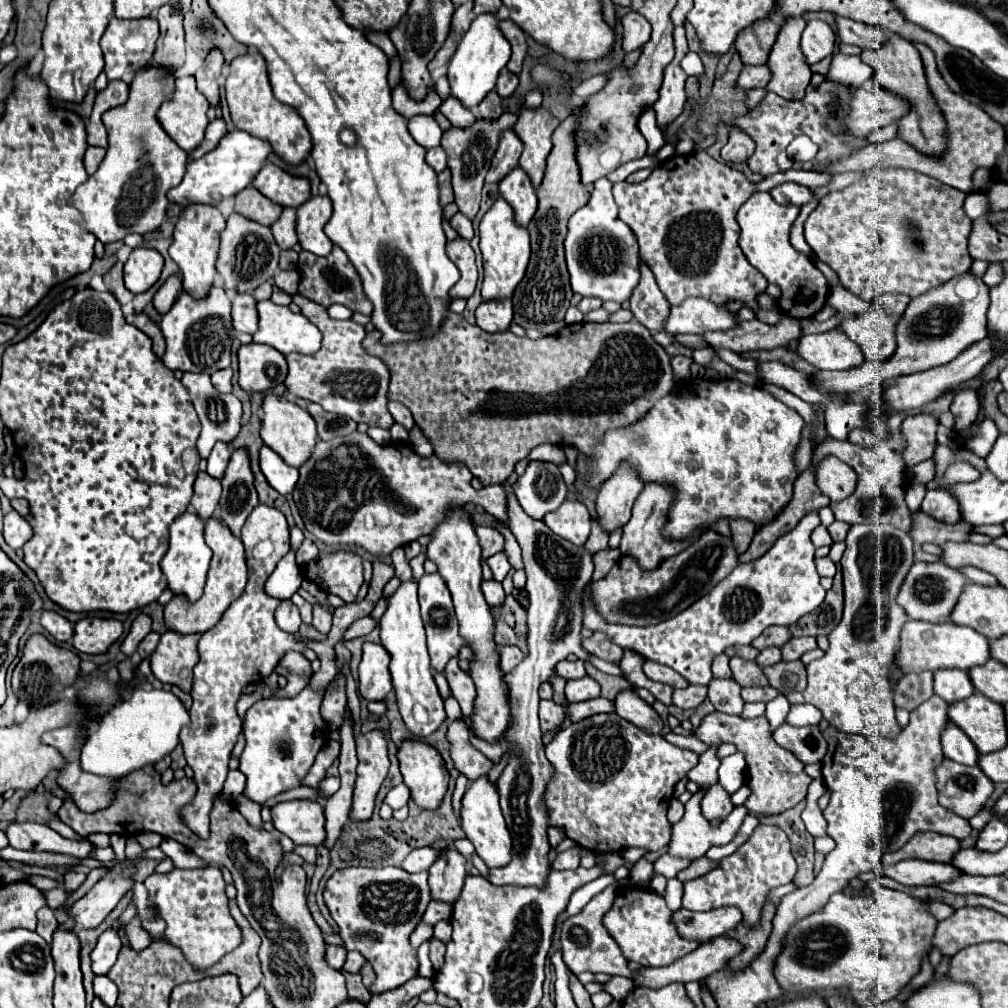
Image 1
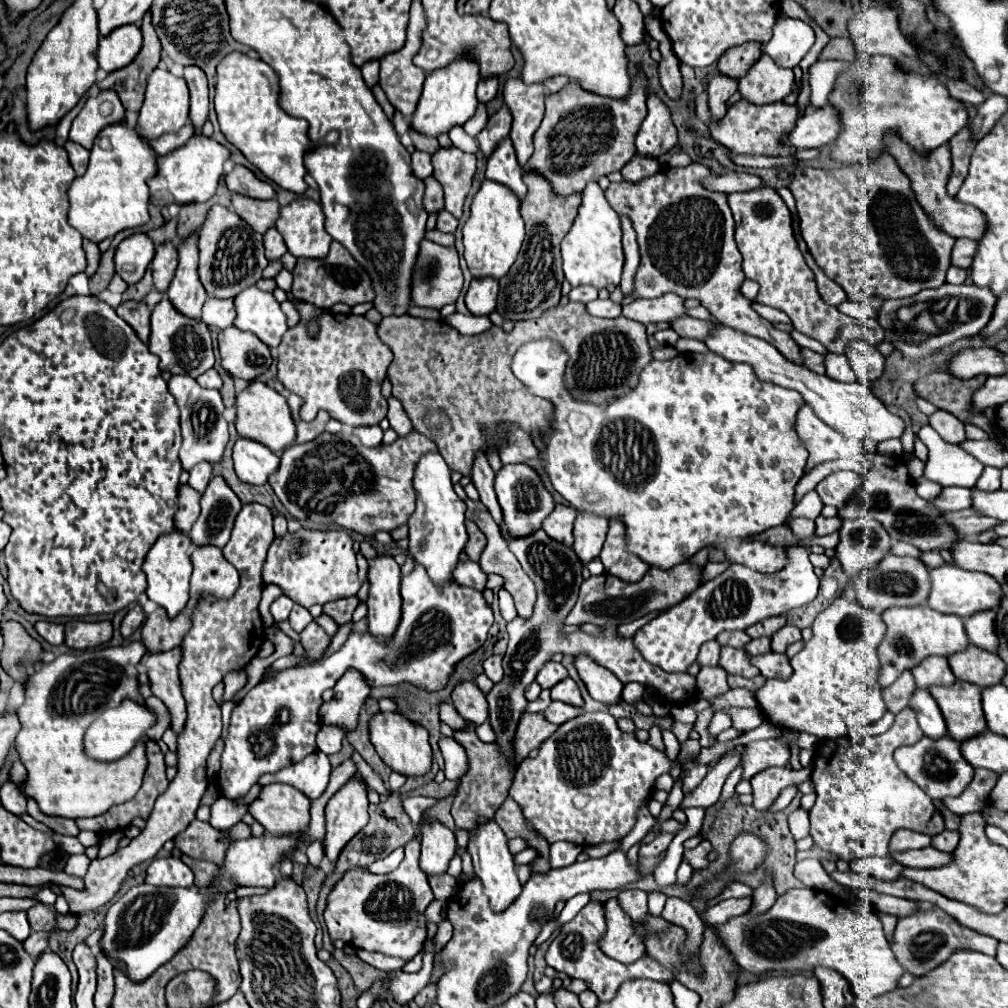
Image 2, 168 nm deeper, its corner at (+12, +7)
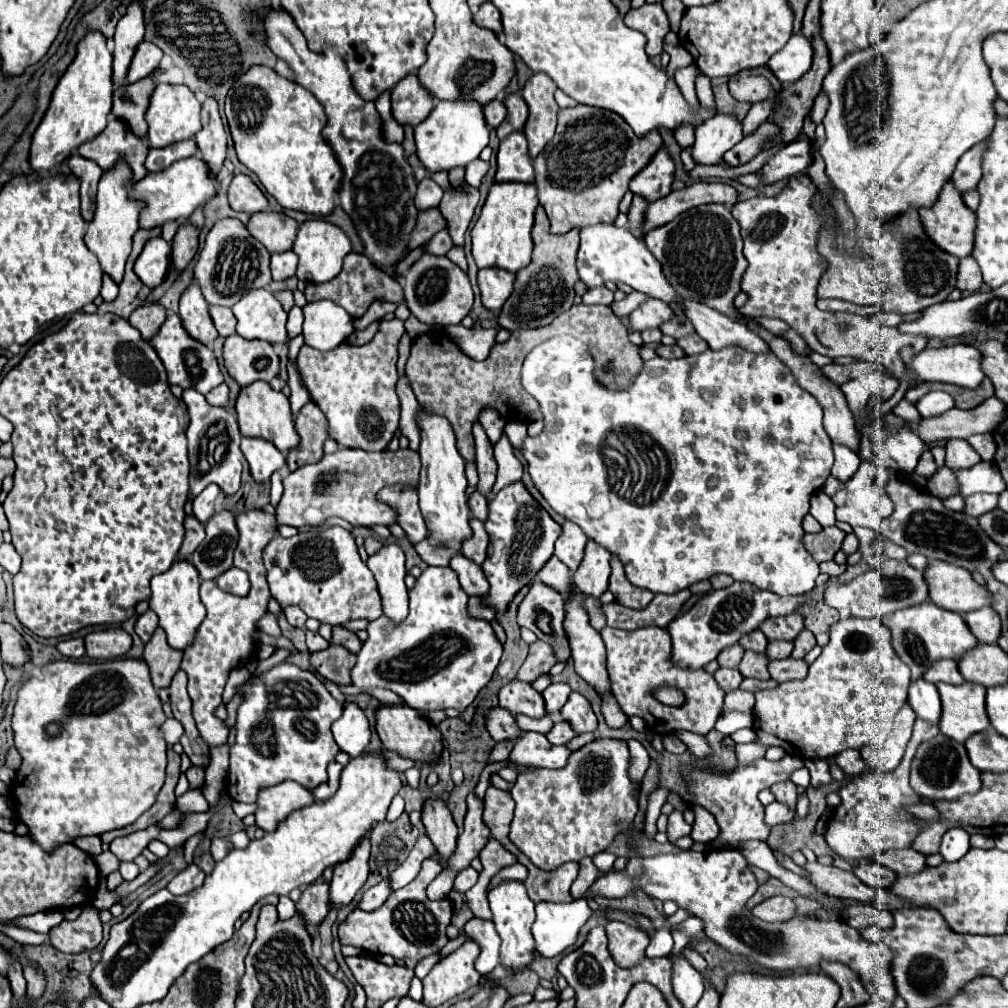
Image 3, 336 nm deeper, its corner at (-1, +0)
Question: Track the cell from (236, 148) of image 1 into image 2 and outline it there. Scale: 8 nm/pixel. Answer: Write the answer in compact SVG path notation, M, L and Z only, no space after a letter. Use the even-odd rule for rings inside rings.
M188 123L180 131L162 135L156 141L152 141L152 149L156 151L156 155L164 155L164 157L160 157L156 177L152 177L148 181L150 201L154 205L164 207L164 205L170 205L172 201L178 203L178 205L204 203L204 201L208 201L216 193L218 181L224 175L222 165L230 159L230 151L222 143L218 143L214 137L206 137L202 133L200 135L194 135L194 133L196 133L194 127Z

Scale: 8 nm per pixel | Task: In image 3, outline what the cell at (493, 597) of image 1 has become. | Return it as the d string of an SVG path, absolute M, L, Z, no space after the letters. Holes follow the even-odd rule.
M457 554L449 560L449 568L459 576L461 586L469 596L483 596L489 592L489 582L487 582L481 566L469 562L469 558Z

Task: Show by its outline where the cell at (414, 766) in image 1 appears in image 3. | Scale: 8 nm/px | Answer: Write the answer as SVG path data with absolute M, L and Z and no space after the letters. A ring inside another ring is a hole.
M381 704L375 712L375 730L387 750L397 752L403 758L411 758L417 762L435 762L441 752L441 732L431 724L431 720L423 718L421 712L409 708L407 704Z

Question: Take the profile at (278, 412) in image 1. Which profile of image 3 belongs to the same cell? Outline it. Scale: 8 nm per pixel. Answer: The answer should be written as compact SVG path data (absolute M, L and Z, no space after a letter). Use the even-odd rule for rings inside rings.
M253 382L245 388L241 388L237 400L235 400L235 412L237 412L237 424L239 432L243 436L255 436L273 442L281 454L287 454L291 448L297 446L297 432L293 424L293 414L289 408L289 398L283 392L275 392L267 382Z

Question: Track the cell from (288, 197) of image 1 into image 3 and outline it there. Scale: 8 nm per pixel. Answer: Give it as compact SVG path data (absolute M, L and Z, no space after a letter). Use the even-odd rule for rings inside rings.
M237 174L231 180L229 190L227 190L227 198L229 198L229 206L237 212L255 214L255 212L261 212L267 208L267 198L257 188L257 184L245 174Z

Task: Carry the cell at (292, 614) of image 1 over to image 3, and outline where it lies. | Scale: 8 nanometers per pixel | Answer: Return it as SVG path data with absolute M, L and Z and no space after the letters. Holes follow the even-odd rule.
M289 606L289 608L285 608L283 612L285 612L287 622L289 622L291 626L295 626L295 628L303 628L303 626L305 626L307 616L305 616L305 612L303 612L299 606Z

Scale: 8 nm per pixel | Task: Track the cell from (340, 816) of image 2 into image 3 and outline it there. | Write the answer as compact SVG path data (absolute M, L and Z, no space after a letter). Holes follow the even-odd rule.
M363 838L353 858L341 862L333 870L333 880L329 888L329 906L341 908L349 904L355 898L357 890L365 884L367 876L369 876L369 838Z

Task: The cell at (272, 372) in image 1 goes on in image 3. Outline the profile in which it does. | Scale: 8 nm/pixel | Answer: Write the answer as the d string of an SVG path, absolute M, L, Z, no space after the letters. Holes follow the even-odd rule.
M239 334L225 338L223 360L229 376L239 386L249 386L255 380L271 382L279 370L279 356L265 340L245 340Z

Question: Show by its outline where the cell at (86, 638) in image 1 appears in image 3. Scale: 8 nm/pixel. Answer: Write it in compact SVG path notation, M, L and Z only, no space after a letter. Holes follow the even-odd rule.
M123 628L95 630L85 636L85 650L89 658L119 658L131 648L131 636Z

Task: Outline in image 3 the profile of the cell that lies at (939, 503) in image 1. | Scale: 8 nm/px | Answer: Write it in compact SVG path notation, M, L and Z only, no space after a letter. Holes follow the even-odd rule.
M973 494L967 498L967 508L965 508L965 514L969 516L981 516L985 514L987 510L993 510L997 508L997 494Z

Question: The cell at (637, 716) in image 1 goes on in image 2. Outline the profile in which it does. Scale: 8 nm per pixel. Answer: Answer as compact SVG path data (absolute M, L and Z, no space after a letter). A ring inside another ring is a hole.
M580 655L576 657L576 669L582 677L582 681L588 687L588 693L606 705L618 705L622 703L622 689L624 685L620 683L620 679L616 679L616 675L612 675L608 669L600 667L598 663L594 663L592 659Z

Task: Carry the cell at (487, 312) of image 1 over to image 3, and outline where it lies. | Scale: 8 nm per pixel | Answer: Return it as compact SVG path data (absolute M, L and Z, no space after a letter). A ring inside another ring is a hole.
M479 270L479 290L481 290L483 306L489 308L489 310L499 310L513 290L513 278L515 276L505 274L505 270Z

